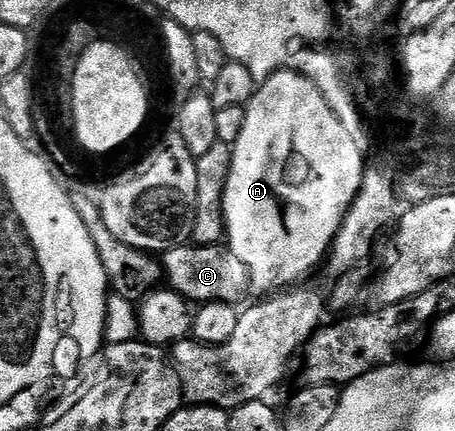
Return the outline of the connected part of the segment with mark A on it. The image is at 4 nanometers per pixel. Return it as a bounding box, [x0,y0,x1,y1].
[223,69,367,296]

